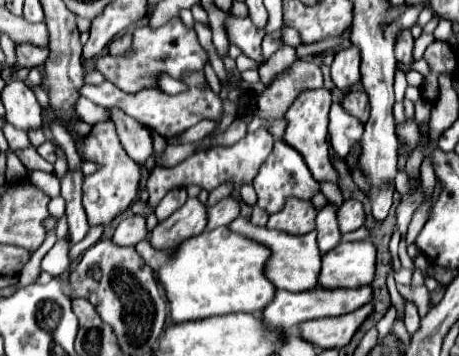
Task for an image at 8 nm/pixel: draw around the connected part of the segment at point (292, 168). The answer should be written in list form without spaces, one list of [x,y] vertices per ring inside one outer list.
[[[283,140],[275,142],[273,152],[259,166],[259,172],[253,180],[253,186],[257,190],[257,206],[263,208],[267,214],[273,214],[273,212],[281,210],[287,196],[297,196],[297,198],[307,198],[309,200],[319,190],[319,184],[311,176],[309,168],[305,168],[305,162],[301,160],[301,154],[295,148],[291,148],[289,144],[285,144]]]

